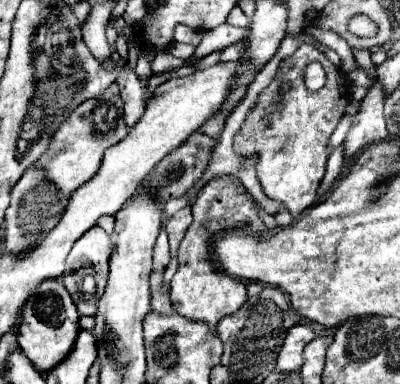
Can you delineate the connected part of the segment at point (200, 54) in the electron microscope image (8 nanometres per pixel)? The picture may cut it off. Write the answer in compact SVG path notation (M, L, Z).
M222 24L218 28L214 28L214 30L206 30L204 36L202 36L202 42L198 44L192 58L201 59L208 56L210 52L214 52L214 50L224 50L226 46L245 38L248 33L248 27L237 28L228 26L228 24Z

